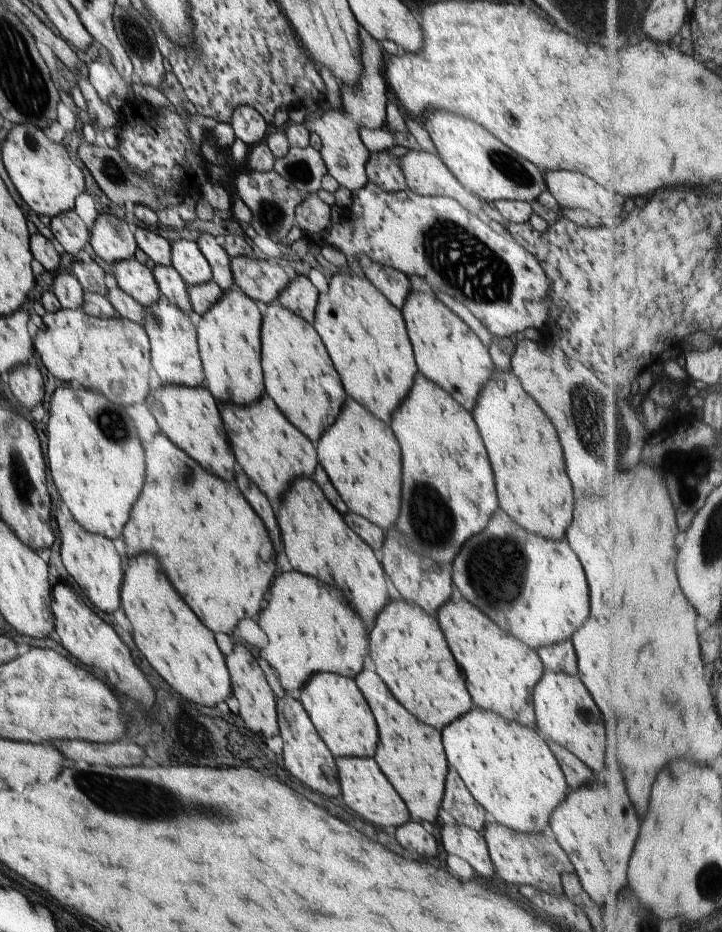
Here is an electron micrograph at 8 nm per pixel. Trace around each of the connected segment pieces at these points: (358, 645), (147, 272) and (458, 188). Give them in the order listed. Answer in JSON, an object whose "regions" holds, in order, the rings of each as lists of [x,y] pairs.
{"regions":[[[[294,570],[281,571],[271,586],[271,598],[264,606],[266,608],[260,610],[256,621],[266,633],[268,642],[260,649],[259,654],[276,670],[277,680],[286,693],[297,695],[313,674],[336,673],[355,679],[362,672],[364,656],[370,654],[368,646],[370,638],[366,636],[368,630],[364,630],[360,616],[356,616],[356,612],[348,606],[338,588],[330,588],[313,575],[306,576]]],[[[135,256],[114,262],[113,275],[120,290],[143,307],[152,306],[162,295],[152,270],[142,265]]],[[[411,149],[404,157],[400,157],[400,168],[402,168],[402,173],[404,174],[406,189],[410,189],[414,194],[424,197],[447,196],[448,198],[453,198],[460,206],[464,206],[470,214],[486,219],[482,209],[485,201],[472,191],[464,188],[454,178],[452,172],[448,170],[448,167],[440,160],[439,156],[423,150]]]]}

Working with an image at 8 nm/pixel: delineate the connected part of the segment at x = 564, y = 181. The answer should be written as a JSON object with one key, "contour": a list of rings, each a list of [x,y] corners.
{"contour":[[[558,170],[543,175],[547,190],[562,209],[587,210],[598,218],[618,218],[626,210],[628,198],[620,190],[608,190],[585,174]]]}

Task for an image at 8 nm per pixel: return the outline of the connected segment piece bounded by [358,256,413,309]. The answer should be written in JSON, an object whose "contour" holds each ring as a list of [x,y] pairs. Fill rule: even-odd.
{"contour":[[[368,256],[358,260],[360,272],[374,284],[396,308],[401,309],[406,297],[413,290],[408,277],[398,269],[372,263]]]}

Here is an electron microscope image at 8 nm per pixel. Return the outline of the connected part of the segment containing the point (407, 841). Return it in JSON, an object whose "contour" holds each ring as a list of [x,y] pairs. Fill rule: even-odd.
{"contour":[[[414,820],[396,827],[396,840],[408,852],[416,852],[422,858],[432,858],[438,852],[438,844],[434,835],[426,832],[422,824]]]}

